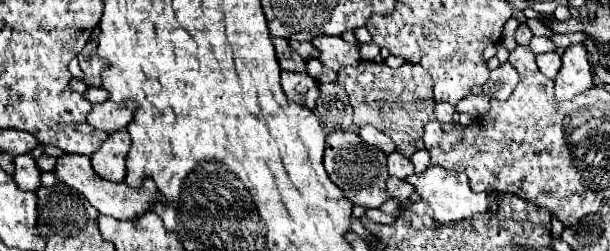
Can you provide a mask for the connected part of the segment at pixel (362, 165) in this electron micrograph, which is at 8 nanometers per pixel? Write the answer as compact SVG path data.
M331 132L327 136L325 146L325 170L329 178L345 192L345 198L353 204L359 204L363 208L379 208L383 202L389 200L385 180L387 174L387 156L379 152L379 148L371 148L369 144L363 144L359 134L355 132Z

